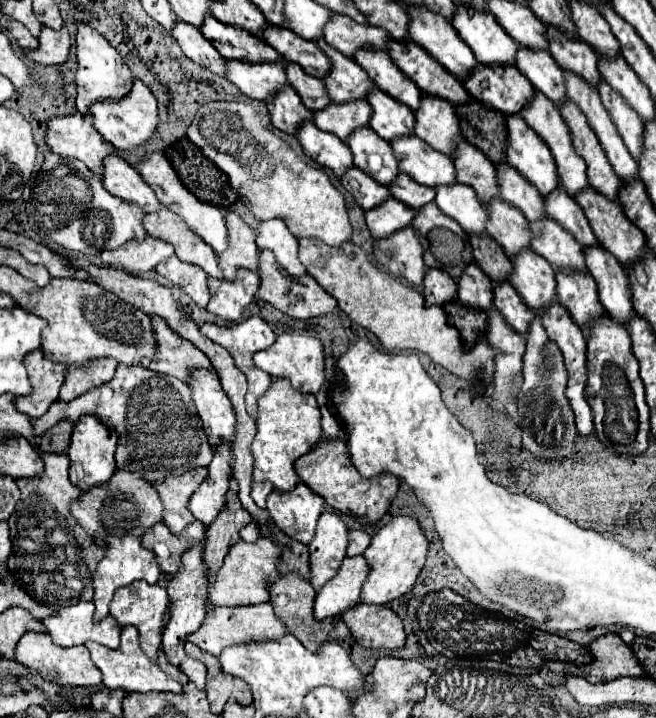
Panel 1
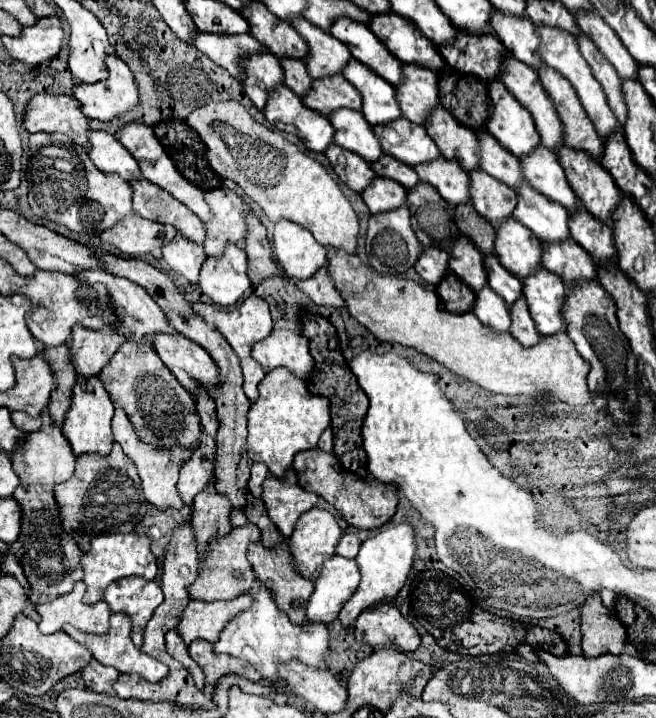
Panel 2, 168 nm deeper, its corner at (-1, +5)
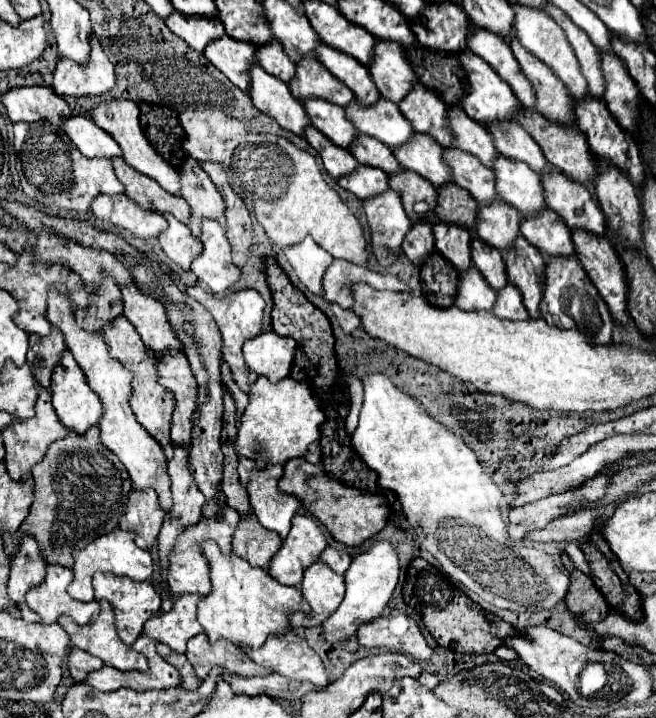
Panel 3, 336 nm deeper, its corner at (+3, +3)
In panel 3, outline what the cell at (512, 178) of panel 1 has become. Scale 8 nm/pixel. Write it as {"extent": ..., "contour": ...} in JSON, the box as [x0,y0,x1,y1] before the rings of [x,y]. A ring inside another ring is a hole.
{"extent":[448,105,496,167],"contour":[[[460,105],[448,107],[448,127],[454,133],[452,147],[462,149],[466,153],[476,155],[486,167],[492,167],[492,161],[496,157],[496,147],[492,145],[492,137],[488,137],[488,131],[470,119]]]}

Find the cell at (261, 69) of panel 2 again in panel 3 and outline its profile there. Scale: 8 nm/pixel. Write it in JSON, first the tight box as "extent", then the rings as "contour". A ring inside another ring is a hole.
{"extent":[204,37,256,91],"contour":[[[220,37],[206,45],[204,55],[212,65],[216,65],[236,87],[242,91],[248,91],[250,77],[248,69],[252,63],[256,63],[254,57],[254,45],[248,45],[244,41],[236,41],[232,37]]]}

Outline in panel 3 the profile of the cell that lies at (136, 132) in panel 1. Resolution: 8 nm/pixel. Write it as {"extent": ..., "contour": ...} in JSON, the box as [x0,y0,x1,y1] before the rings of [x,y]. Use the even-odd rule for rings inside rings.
{"extent":[52,35,114,95],"contour":[[[96,35],[90,37],[90,57],[84,65],[60,57],[54,69],[52,89],[58,95],[100,95],[114,89],[114,69],[108,57],[104,55]]]}

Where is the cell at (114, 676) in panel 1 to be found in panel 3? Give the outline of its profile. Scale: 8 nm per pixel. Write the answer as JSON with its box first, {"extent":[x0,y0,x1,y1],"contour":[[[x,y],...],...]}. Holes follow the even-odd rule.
{"extent":[58,601,148,671],"contour":[[[100,601],[100,615],[96,621],[88,623],[88,625],[78,625],[72,621],[72,617],[68,615],[60,615],[58,619],[60,627],[68,633],[70,637],[70,643],[74,647],[80,647],[82,651],[88,651],[96,657],[100,657],[106,665],[110,667],[116,667],[116,669],[124,669],[124,671],[148,671],[148,661],[142,653],[134,651],[130,645],[126,645],[118,633],[116,633],[116,627],[114,627],[114,613],[112,613],[112,607],[108,601]]]}

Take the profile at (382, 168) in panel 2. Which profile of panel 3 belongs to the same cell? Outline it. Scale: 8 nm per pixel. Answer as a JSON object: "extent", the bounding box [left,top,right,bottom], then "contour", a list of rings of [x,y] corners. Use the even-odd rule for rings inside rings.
{"extent":[350,133,400,173],"contour":[[[362,133],[356,135],[356,141],[350,145],[350,153],[354,155],[354,159],[358,163],[378,167],[384,173],[400,171],[400,163],[396,161],[394,153],[374,137],[368,137],[368,135],[362,135]]]}

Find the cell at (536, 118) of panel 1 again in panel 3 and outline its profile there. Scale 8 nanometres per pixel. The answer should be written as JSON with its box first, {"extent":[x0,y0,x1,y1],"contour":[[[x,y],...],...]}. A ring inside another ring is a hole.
{"extent":[468,25,534,107],"contour":[[[472,25],[468,47],[512,87],[514,95],[524,107],[534,107],[532,85],[524,77],[524,73],[520,73],[520,65],[514,59],[510,45],[504,43],[504,37],[500,37],[498,33],[488,33],[488,29],[480,29],[478,25]]]}

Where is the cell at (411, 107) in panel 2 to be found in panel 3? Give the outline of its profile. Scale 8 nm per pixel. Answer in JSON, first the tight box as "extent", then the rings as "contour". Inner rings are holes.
{"extent":[368,39,416,103],"contour":[[[376,39],[372,63],[368,63],[368,73],[376,83],[382,97],[398,103],[414,87],[416,73],[408,65],[402,47],[396,41]]]}

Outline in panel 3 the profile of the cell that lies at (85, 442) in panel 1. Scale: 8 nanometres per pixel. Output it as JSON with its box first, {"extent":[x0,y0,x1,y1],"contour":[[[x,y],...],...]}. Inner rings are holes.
{"extent":[50,349,102,433],"contour":[[[68,349],[62,351],[62,357],[60,361],[56,363],[54,367],[54,373],[52,373],[52,383],[50,383],[50,389],[52,389],[52,405],[56,409],[56,415],[60,417],[60,421],[68,427],[68,429],[74,429],[78,433],[84,433],[88,427],[96,425],[100,415],[102,415],[102,405],[100,405],[100,399],[96,397],[96,393],[88,387],[88,381],[80,369],[80,365],[74,361],[72,353]]]}

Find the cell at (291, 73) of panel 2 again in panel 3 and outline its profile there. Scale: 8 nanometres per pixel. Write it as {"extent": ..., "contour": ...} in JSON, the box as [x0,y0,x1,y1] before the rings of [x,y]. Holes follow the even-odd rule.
{"extent":[256,39,296,83],"contour":[[[276,39],[270,41],[268,45],[258,45],[256,59],[258,59],[258,65],[264,67],[264,71],[268,71],[270,75],[276,75],[284,83],[288,83],[296,73],[296,65],[288,59],[288,55],[284,53],[282,45]]]}

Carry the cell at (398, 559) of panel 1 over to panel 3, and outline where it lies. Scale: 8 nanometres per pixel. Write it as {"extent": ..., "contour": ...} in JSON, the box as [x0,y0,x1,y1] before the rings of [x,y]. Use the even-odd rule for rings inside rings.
{"extent":[322,543,398,643],"contour":[[[376,543],[372,545],[368,551],[360,553],[348,567],[348,571],[344,573],[344,581],[346,581],[346,595],[344,601],[340,603],[340,607],[322,623],[324,627],[324,637],[330,643],[338,643],[344,641],[352,635],[356,635],[358,627],[352,627],[356,623],[370,623],[378,617],[382,617],[392,591],[398,583],[398,555],[394,551],[394,547],[390,543]]]}

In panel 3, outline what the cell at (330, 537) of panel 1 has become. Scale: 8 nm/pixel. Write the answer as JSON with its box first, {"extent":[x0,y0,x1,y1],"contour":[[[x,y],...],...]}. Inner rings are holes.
{"extent":[268,515,326,585],"contour":[[[294,515],[292,529],[282,541],[276,557],[270,559],[268,573],[284,585],[300,585],[304,569],[318,561],[326,549],[326,539],[316,517]]]}

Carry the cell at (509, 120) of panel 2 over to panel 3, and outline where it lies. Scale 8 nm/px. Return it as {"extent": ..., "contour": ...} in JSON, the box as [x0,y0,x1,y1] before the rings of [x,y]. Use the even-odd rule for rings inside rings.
{"extent":[458,51,518,123],"contour":[[[462,51],[458,53],[458,59],[462,63],[462,69],[468,79],[468,93],[462,99],[462,109],[466,111],[468,117],[480,121],[480,123],[490,123],[490,121],[500,121],[500,119],[516,119],[516,107],[518,99],[512,93],[512,89],[502,81],[478,55],[472,51]]]}

